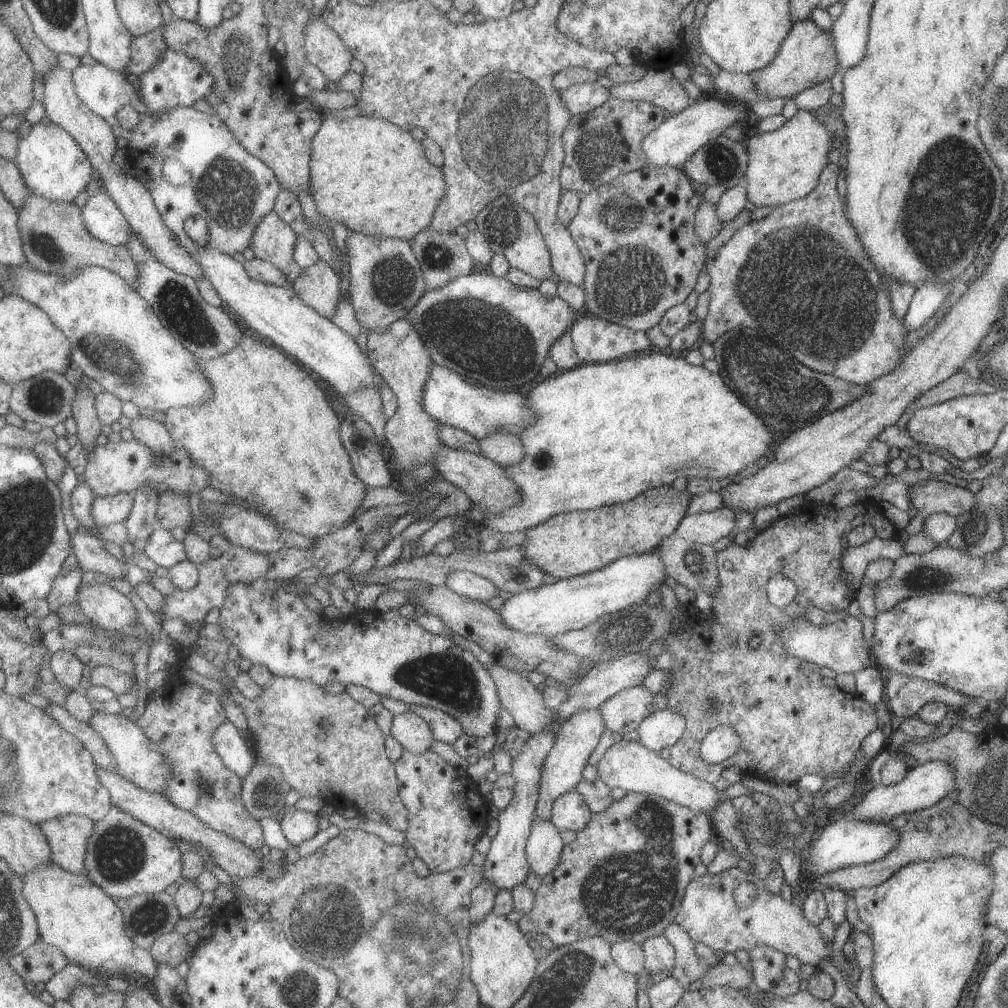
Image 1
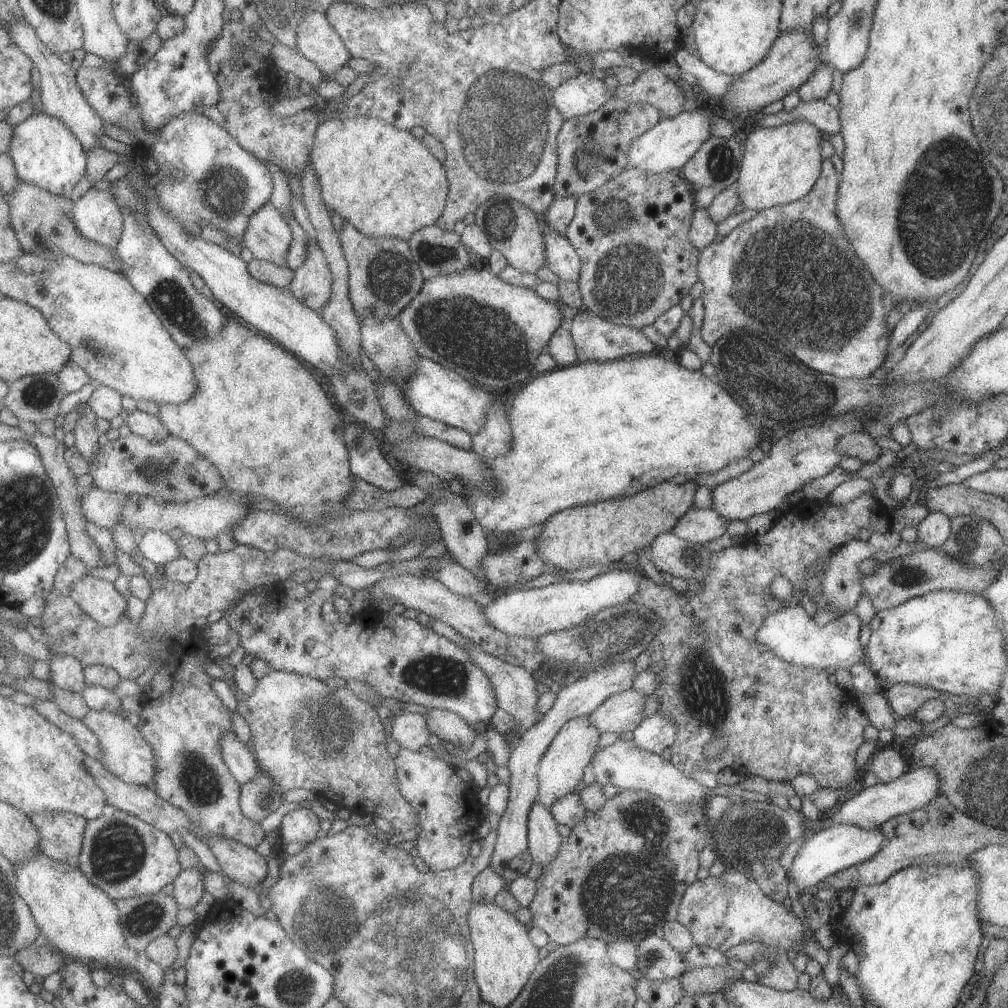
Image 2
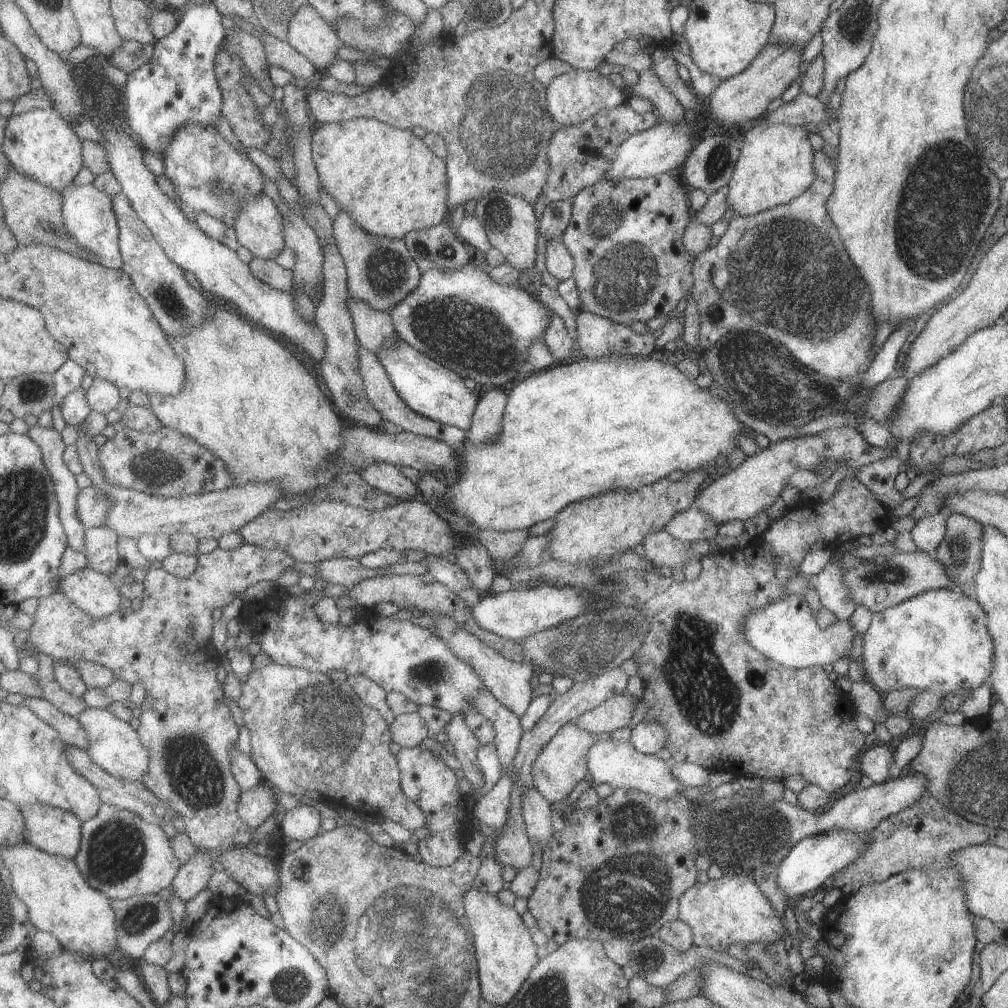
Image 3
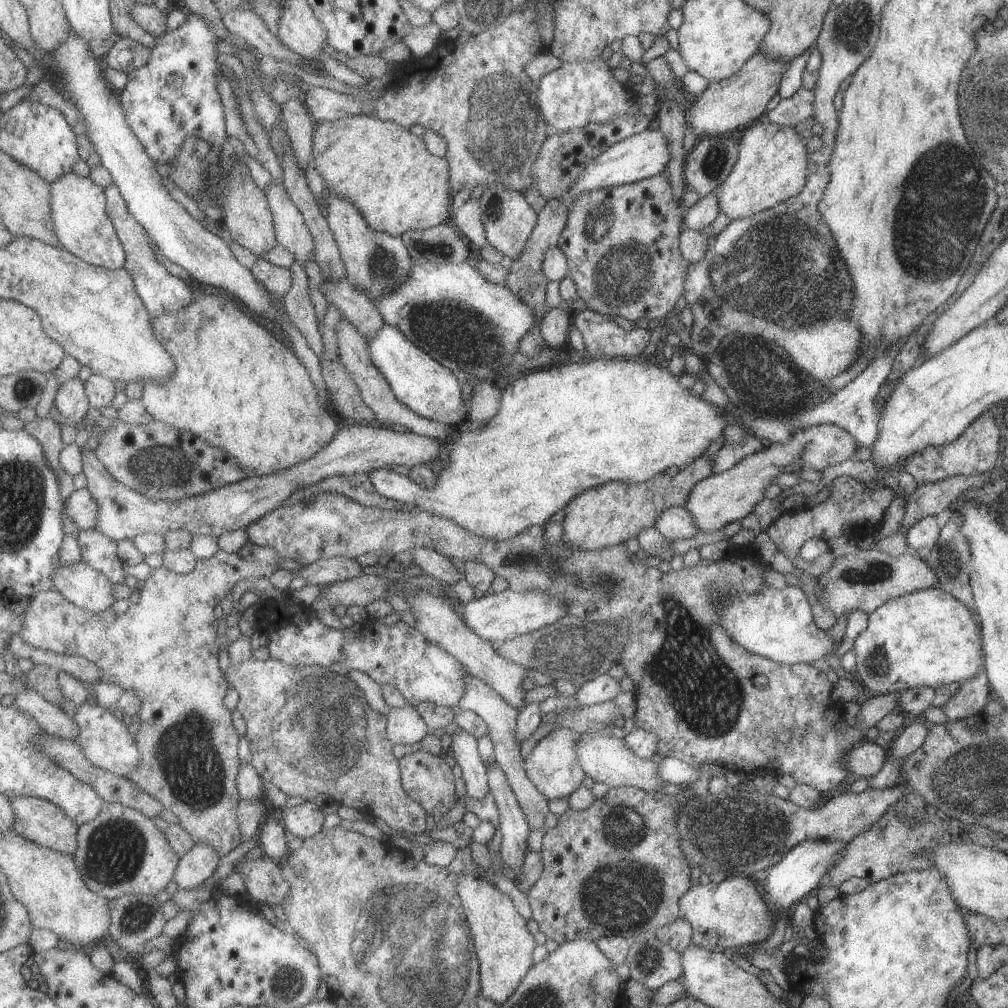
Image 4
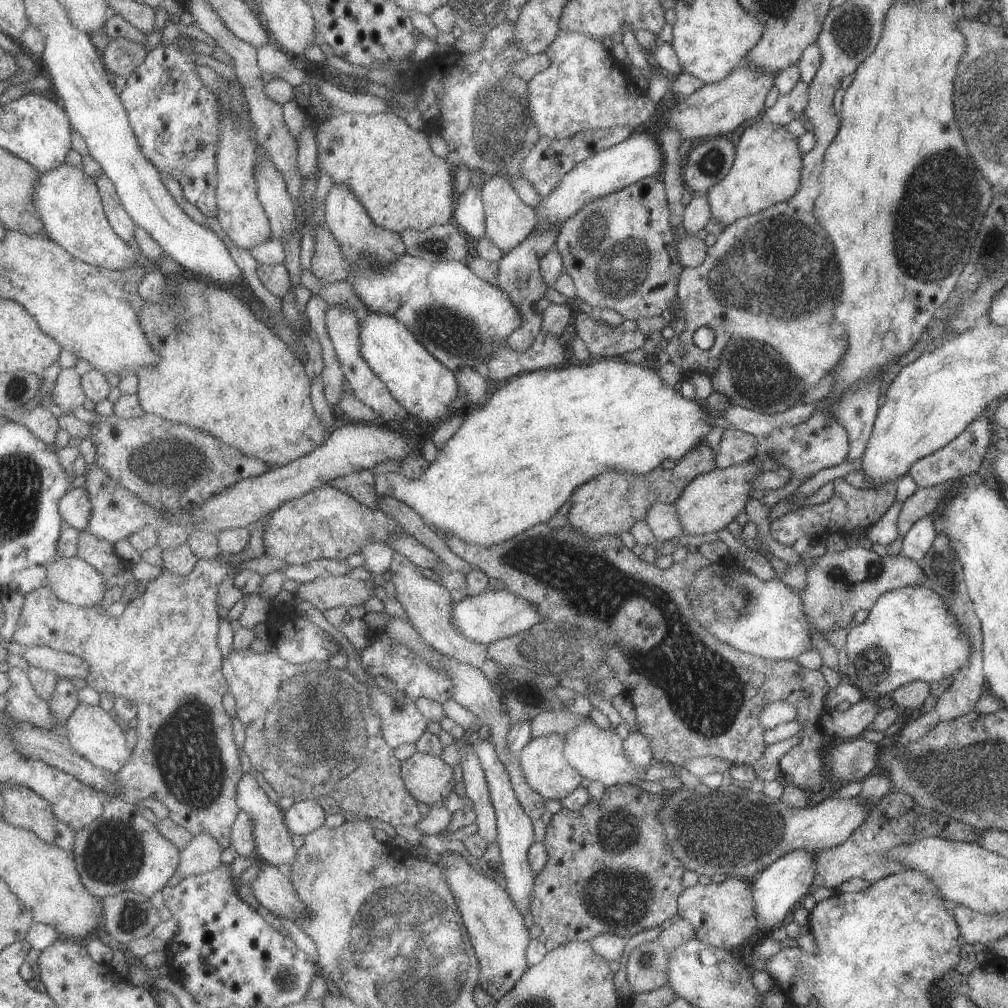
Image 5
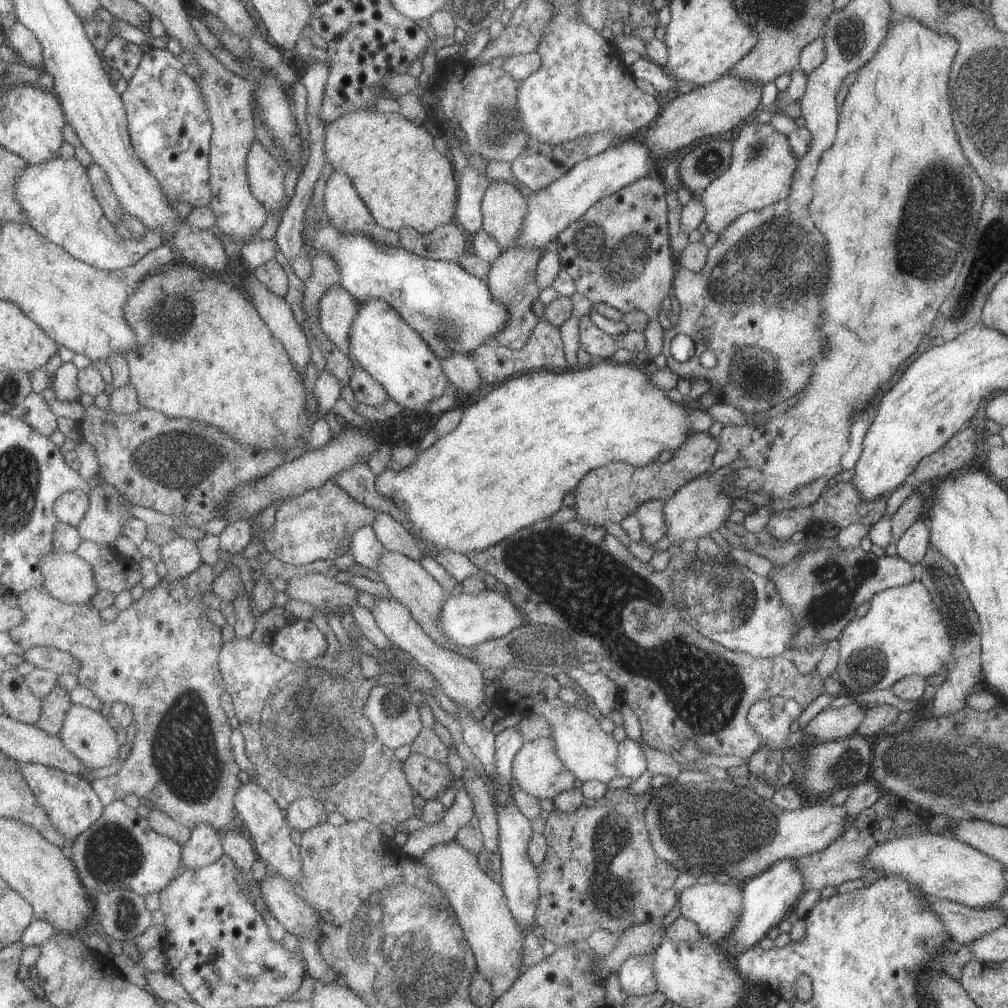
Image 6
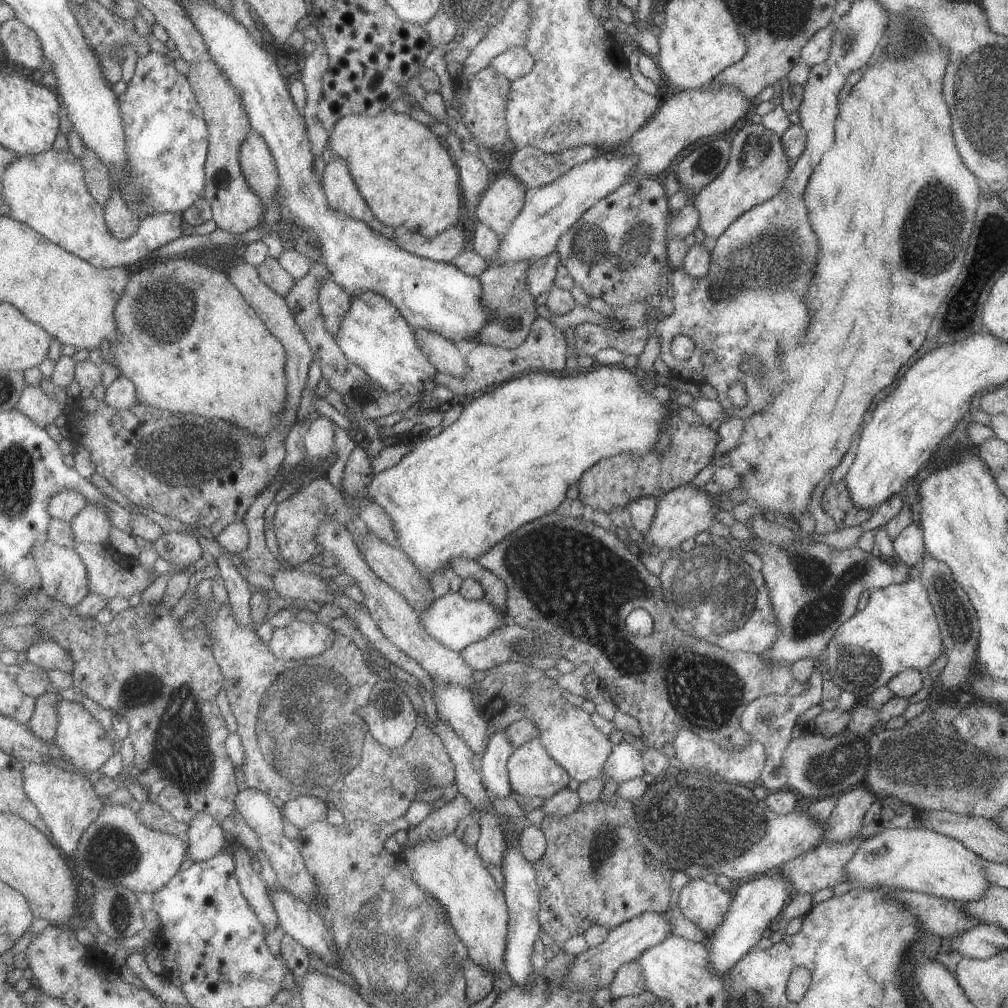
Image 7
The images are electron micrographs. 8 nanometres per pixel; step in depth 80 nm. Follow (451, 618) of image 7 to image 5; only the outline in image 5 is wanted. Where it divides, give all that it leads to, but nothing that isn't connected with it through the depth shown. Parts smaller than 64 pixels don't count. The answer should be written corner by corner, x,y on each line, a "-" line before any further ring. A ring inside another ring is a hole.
506,588
496,591
489,589
478,596
468,594
461,602
453,604
452,616
453,623
461,635
485,645
514,636
519,632
531,629
534,625
539,625
542,621
546,621
532,603

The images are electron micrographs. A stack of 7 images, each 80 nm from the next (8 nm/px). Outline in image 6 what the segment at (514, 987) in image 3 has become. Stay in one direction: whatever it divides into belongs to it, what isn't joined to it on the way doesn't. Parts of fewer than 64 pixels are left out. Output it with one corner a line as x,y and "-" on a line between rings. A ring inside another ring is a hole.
454,840
434,845
422,859
416,860
429,868
431,879
448,897
475,956
477,970
491,984
493,997
497,999
525,970
522,964
525,932
508,906
502,885
480,869
477,856

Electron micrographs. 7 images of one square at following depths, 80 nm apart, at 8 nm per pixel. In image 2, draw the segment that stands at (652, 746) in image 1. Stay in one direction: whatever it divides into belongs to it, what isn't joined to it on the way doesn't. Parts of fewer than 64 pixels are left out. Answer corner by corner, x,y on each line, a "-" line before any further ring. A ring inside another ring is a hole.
656,713
640,722
633,733
633,742
638,748
661,754
675,744
678,726
677,724
672,724
670,718

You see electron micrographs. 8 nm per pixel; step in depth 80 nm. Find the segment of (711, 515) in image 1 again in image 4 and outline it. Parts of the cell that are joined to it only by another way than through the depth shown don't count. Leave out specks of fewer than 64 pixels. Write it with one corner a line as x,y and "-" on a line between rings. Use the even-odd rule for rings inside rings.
670,507
656,519
655,526
664,537
674,540
692,538
701,530
686,507

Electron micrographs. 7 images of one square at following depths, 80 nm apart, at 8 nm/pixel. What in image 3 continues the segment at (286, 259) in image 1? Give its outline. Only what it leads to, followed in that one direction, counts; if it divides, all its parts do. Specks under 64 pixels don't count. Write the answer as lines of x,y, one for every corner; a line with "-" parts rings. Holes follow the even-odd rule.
264,192
239,205
233,228
238,243
254,257
274,260
285,248
282,214

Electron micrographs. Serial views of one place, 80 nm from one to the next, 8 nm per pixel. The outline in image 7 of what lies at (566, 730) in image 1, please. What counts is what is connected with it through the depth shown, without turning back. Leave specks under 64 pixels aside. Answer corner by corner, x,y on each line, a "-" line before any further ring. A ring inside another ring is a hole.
536,737
523,745
515,748
511,754
507,764
509,770
509,779
513,792
517,792
522,796
540,796
540,798
548,798
554,796
557,792
568,787
570,775
554,760

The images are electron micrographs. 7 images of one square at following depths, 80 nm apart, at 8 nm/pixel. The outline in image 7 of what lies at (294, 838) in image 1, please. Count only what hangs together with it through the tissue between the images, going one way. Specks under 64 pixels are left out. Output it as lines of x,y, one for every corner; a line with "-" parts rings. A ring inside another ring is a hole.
300,795
286,801
281,808
283,817
300,830
316,821
326,821
328,808
323,800
311,795

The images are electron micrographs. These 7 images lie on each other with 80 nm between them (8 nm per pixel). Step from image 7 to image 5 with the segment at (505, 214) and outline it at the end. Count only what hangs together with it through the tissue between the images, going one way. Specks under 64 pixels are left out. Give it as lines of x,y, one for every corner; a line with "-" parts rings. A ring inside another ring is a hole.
494,175
492,178
488,178
481,190
481,197
485,210
485,236
498,248
501,248
504,254
516,248
516,246
537,228
537,212
520,199
518,192
512,187
508,178
500,175

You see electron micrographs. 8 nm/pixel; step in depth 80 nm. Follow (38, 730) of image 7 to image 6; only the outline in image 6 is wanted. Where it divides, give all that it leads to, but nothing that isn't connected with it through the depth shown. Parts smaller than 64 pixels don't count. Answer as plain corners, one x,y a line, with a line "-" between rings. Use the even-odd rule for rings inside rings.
60,685
45,699
43,718
36,725
53,735
60,735
74,706
70,690

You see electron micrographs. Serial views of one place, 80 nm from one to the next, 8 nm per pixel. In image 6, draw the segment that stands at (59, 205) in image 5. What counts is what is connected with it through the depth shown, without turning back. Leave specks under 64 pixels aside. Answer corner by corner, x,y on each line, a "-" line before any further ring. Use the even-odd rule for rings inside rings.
75,157
69,160
55,158
39,165
29,164
19,178
17,193
34,228
67,248
76,258
101,269
117,271
137,265
167,241
162,230
149,229
146,238
141,241
131,241
120,234
96,194
89,168

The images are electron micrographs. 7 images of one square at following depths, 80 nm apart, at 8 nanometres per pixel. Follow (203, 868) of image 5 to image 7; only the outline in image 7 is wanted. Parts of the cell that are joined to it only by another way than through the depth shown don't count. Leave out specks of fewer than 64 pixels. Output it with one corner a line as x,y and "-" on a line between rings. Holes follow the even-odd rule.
208,813
199,814
191,822
190,836
189,856
198,863
213,859
225,850
228,842
219,822

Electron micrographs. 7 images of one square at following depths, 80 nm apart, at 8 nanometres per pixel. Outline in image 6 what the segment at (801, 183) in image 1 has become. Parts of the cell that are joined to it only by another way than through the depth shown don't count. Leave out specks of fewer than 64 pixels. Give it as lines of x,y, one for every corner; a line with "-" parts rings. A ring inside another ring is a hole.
746,123
733,142
731,167
700,193
707,212
703,221
709,230
719,235
744,213
762,210
790,196
798,163
787,135
778,132
770,123

